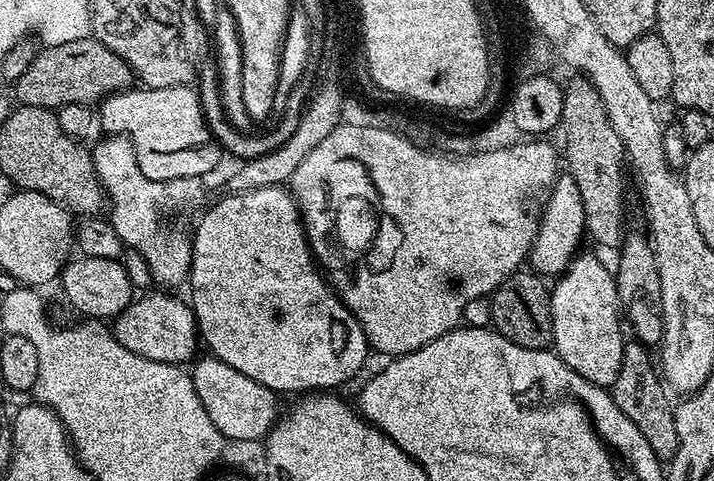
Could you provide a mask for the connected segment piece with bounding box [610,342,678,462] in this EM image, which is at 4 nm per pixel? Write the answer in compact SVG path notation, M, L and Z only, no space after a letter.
M629 343L625 347L624 361L620 363L620 372L616 376L616 383L611 385L610 395L613 402L622 410L622 414L626 414L626 418L630 418L630 422L634 422L634 426L638 426L642 438L646 438L646 442L650 442L650 450L654 450L657 460L667 462L678 450L674 408L671 403L668 405L669 393L658 375L658 368L653 357L651 360L644 353L646 348L643 343L633 343Z

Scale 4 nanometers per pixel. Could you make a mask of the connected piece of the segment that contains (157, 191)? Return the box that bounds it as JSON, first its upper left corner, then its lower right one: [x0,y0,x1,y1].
[91,135,192,290]

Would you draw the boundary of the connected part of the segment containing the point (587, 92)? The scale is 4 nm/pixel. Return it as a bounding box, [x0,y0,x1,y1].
[560,78,626,244]

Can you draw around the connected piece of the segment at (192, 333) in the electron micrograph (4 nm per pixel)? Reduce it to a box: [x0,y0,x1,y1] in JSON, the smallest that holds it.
[114,294,198,364]

